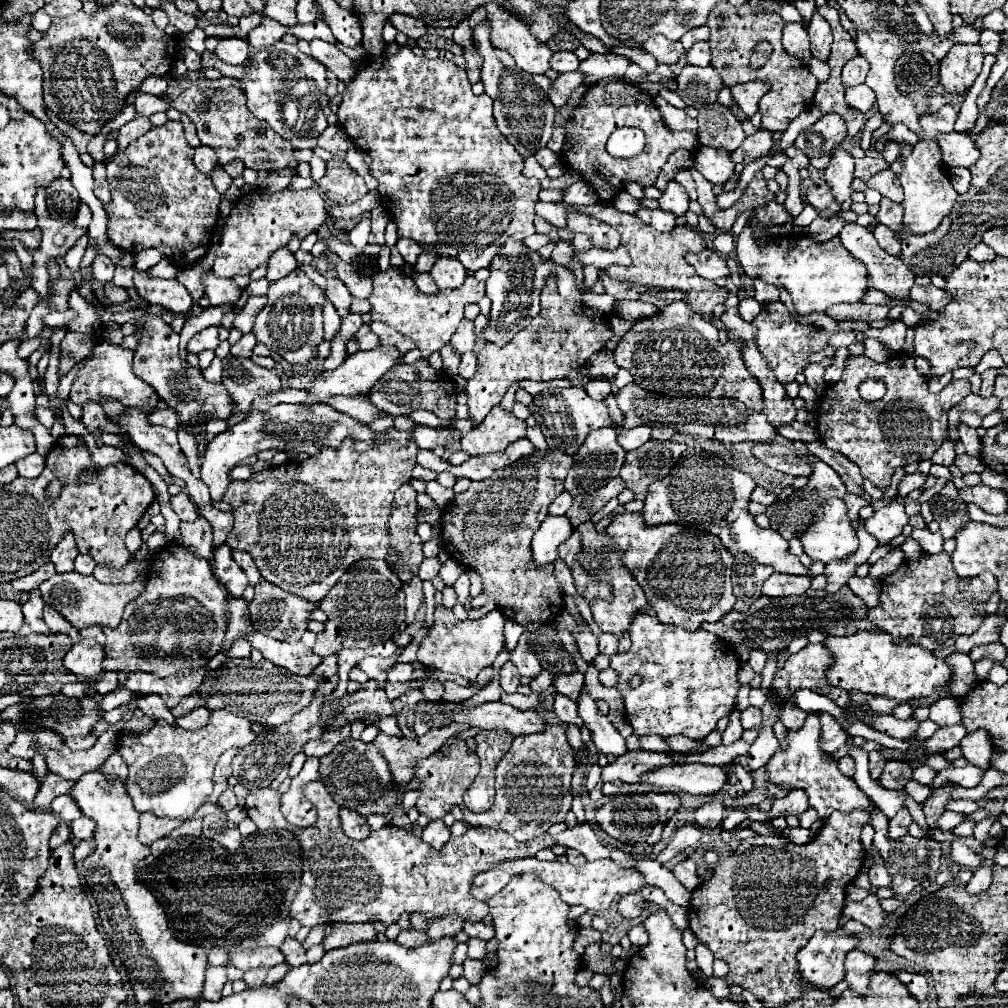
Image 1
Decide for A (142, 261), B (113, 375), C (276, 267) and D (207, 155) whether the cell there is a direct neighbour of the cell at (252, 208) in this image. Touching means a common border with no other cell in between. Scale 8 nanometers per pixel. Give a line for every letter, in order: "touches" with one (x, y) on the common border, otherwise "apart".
A: apart
B: apart
C: touches (274, 252)
D: apart

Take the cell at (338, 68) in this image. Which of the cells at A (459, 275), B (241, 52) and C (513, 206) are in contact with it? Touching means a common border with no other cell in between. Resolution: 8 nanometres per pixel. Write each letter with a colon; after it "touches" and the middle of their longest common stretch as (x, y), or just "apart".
A: apart
B: apart
C: touches (354, 76)

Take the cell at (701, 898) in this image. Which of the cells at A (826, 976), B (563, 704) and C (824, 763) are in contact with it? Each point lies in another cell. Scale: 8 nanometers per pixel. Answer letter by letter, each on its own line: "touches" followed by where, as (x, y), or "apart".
A: touches (802, 947)
B: apart
C: touches (846, 812)

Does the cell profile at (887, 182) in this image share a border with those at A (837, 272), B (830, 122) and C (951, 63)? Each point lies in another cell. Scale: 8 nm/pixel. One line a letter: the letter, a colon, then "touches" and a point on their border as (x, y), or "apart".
A: apart
B: apart
C: apart

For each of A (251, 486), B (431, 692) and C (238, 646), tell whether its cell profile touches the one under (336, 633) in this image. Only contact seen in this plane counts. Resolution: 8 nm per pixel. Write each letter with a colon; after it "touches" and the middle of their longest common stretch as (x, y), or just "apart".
A: touches (348, 568)
B: apart
C: apart

